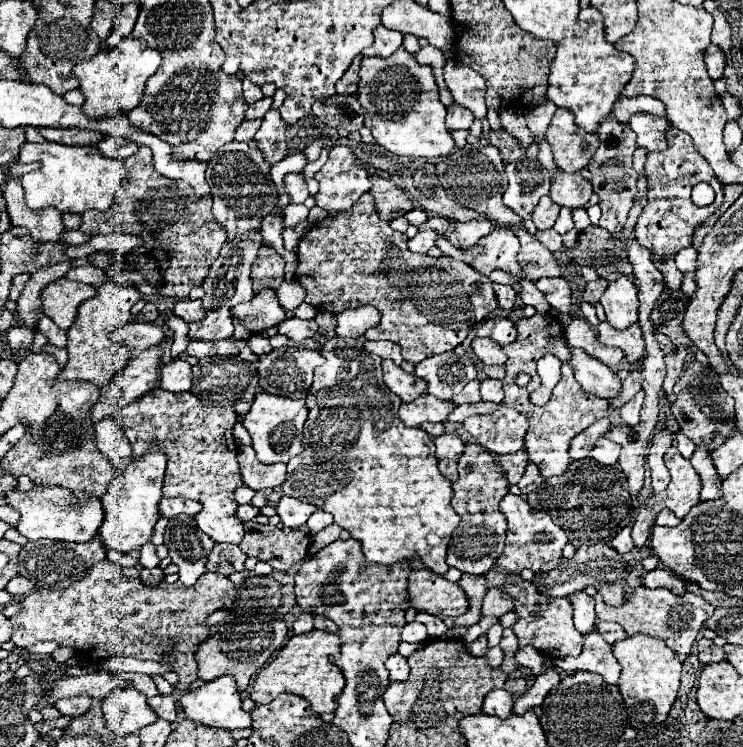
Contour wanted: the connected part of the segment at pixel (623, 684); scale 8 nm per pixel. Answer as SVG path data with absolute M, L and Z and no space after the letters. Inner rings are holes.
M635 634L627 636L625 640L619 640L613 644L613 654L617 662L621 664L621 678L619 678L619 690L627 706L629 724L633 728L647 730L649 726L659 726L663 722L677 698L679 690L679 674L681 674L681 662L673 650L667 648L667 644L659 638L647 636L647 634Z

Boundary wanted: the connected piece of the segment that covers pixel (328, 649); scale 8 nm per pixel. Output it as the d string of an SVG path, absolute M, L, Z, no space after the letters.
M313 630L309 634L291 636L289 642L279 650L275 660L257 674L249 698L255 704L269 704L279 694L289 692L289 694L299 694L301 698L305 698L317 714L335 712L337 710L335 698L339 692L343 692L343 686L345 686L343 672L331 660L337 652L339 652L337 634Z

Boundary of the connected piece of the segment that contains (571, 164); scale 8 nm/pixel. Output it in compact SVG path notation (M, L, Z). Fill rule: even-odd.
M557 108L545 138L561 172L581 172L599 146L595 134L579 130L579 126L575 126L573 114L563 108Z

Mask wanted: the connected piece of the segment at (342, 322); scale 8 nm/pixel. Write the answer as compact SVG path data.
M375 308L347 309L337 314L336 332L338 336L354 338L365 334L371 326L379 324L379 312Z

